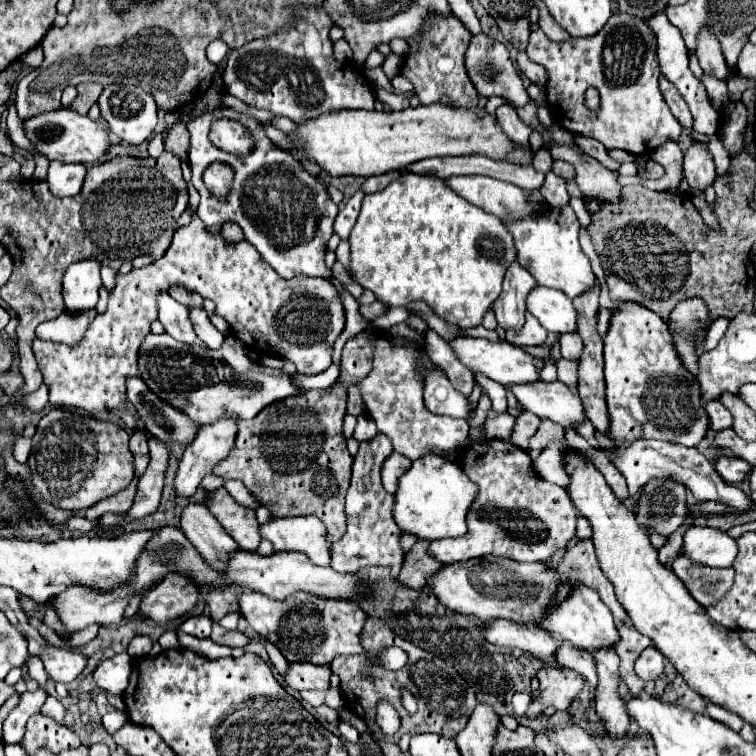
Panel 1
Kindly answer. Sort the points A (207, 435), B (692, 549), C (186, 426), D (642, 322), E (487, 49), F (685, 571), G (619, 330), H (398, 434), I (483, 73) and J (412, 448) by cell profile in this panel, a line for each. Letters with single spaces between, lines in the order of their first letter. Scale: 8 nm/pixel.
A
B
C
D G
E I
F
H J

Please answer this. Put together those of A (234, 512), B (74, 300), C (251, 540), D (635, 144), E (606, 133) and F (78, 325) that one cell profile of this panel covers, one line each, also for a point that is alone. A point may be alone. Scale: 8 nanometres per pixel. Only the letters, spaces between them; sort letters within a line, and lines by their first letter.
A C
B
D E
F

